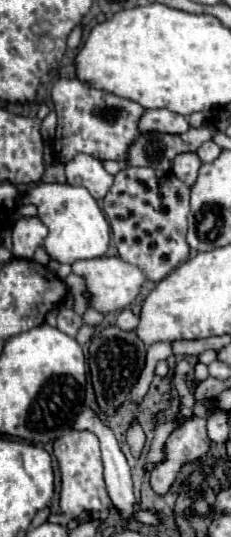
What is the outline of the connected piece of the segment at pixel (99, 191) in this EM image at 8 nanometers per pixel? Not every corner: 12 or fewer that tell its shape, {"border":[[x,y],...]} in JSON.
{"border":[[76,154],[66,182],[102,200],[114,184],[98,158]]}

